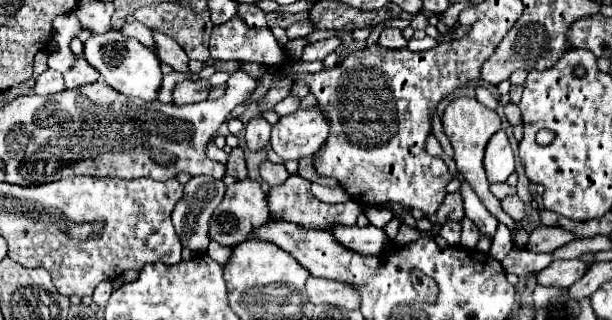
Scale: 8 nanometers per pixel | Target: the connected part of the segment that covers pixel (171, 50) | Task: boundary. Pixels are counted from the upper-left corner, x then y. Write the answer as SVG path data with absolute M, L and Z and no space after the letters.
M155 32L153 38L155 38L157 50L159 50L159 58L161 58L161 62L171 64L177 72L183 72L183 74L187 74L187 76L193 74L191 68L189 68L189 58L187 58L187 54L185 54L185 52L183 52L183 50L169 38L169 36Z

